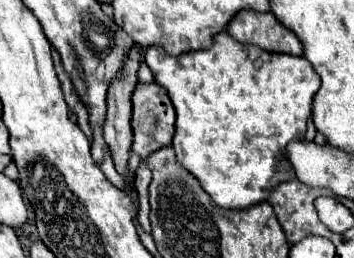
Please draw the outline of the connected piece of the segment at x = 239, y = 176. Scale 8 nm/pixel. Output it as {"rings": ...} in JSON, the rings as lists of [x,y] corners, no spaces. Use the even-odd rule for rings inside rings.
{"rings":[[[223,30],[215,36],[211,48],[181,56],[171,56],[157,46],[149,46],[145,62],[149,64],[155,82],[167,90],[177,112],[173,136],[177,162],[201,182],[213,202],[231,210],[249,208],[265,202],[277,182],[295,178],[293,170],[285,166],[283,148],[291,140],[305,136],[305,124],[307,118],[311,118],[311,100],[321,86],[317,72],[303,56],[277,54],[253,44],[241,44]]]}

